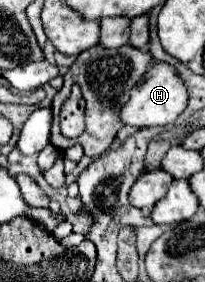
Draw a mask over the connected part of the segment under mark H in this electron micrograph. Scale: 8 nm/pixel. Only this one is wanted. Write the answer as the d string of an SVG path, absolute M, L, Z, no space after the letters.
M153 63L139 85L133 87L133 93L125 107L121 107L121 123L131 127L155 127L155 125L171 125L187 107L187 87L175 73L171 65Z

